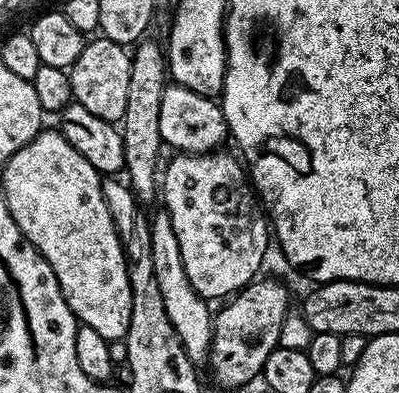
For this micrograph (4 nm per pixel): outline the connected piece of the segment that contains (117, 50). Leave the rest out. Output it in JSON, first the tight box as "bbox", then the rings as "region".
{"bbox":[67,35,132,123],"region":[[[103,35],[92,40],[85,44],[82,55],[78,55],[72,68],[67,70],[72,97],[75,104],[86,107],[86,111],[90,111],[90,115],[98,115],[98,119],[113,123],[123,122],[132,66],[129,50]]]}

